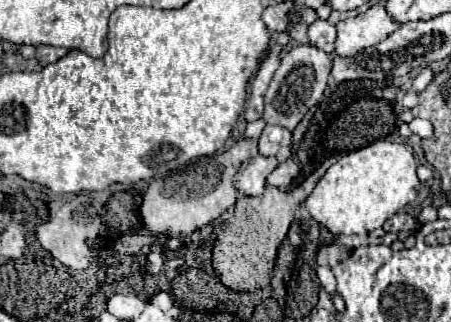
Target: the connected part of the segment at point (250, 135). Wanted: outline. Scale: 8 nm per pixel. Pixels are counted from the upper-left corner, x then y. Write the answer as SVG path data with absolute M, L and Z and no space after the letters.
M258 119L258 121L254 121L254 123L248 123L246 129L244 129L244 137L246 137L246 139L258 139L260 133L262 133L262 129L264 129L264 125L266 125L264 119Z

